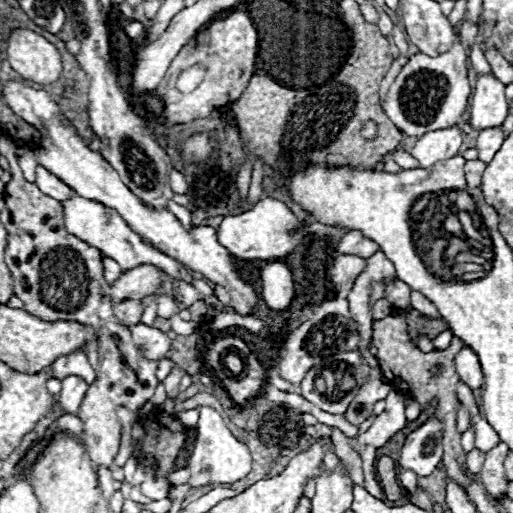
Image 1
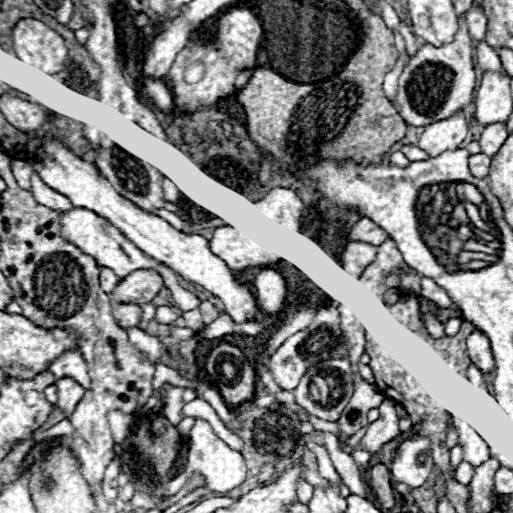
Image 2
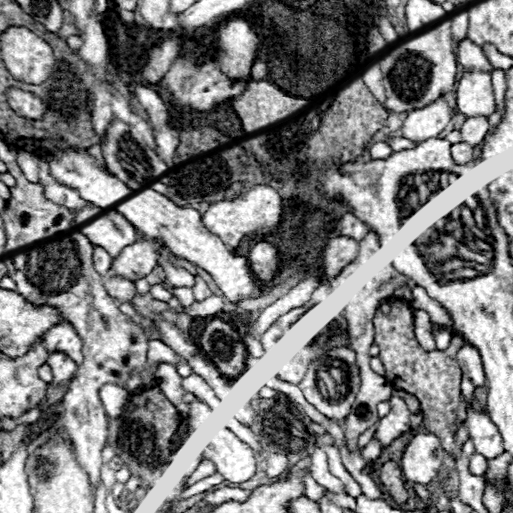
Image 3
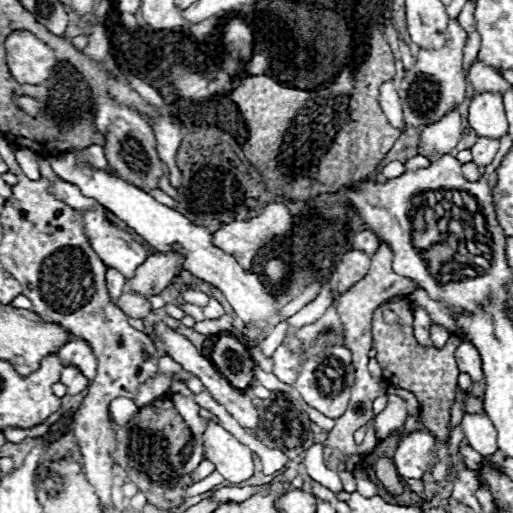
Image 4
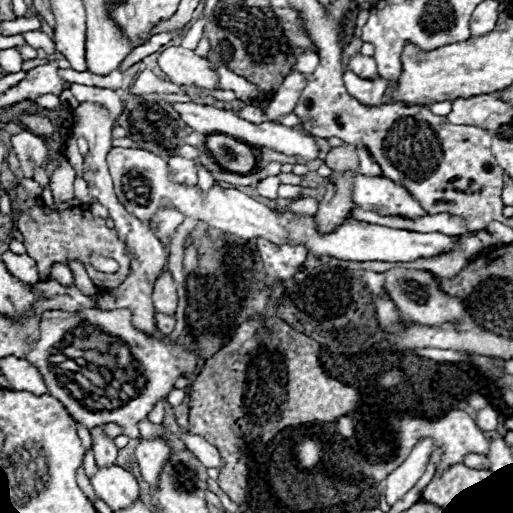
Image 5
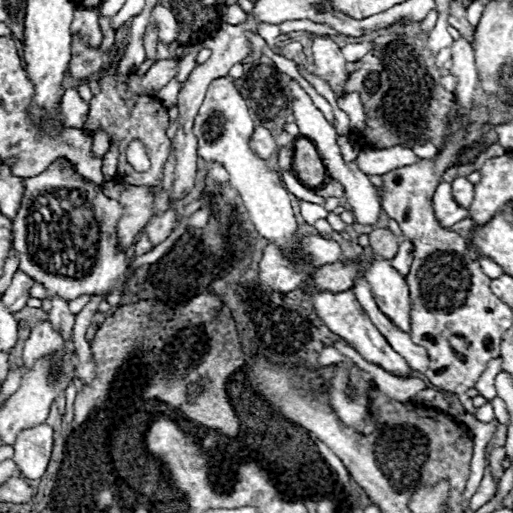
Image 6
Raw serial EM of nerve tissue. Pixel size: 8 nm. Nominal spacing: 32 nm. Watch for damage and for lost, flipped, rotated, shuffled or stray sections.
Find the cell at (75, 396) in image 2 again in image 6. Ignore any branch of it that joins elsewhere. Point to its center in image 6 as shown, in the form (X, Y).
(463, 190)

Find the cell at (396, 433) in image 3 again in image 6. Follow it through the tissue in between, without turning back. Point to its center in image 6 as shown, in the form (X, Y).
(161, 71)

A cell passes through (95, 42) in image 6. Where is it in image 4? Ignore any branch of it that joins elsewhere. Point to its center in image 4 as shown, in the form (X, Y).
(479, 429)

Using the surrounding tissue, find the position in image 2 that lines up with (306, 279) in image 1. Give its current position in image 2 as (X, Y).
(299, 288)

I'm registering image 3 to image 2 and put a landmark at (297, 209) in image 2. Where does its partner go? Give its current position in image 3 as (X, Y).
(277, 205)

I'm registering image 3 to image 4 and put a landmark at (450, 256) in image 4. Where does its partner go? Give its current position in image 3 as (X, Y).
(450, 254)

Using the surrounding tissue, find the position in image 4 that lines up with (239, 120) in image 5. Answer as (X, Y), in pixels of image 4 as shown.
(208, 385)

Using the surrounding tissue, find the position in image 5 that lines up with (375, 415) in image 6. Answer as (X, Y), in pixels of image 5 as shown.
(450, 295)

